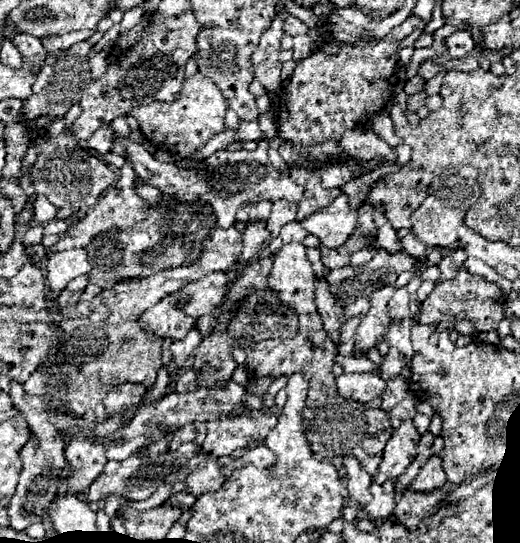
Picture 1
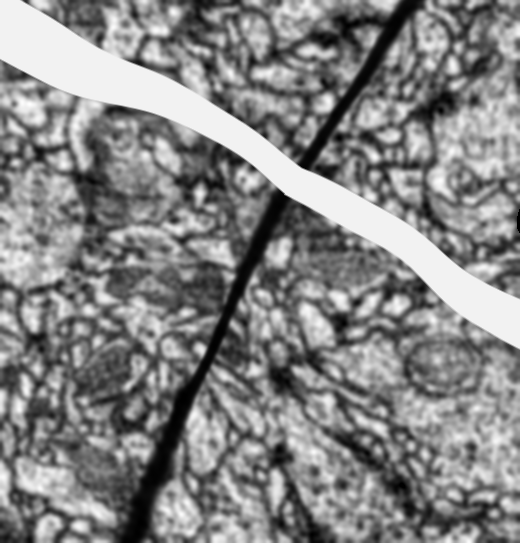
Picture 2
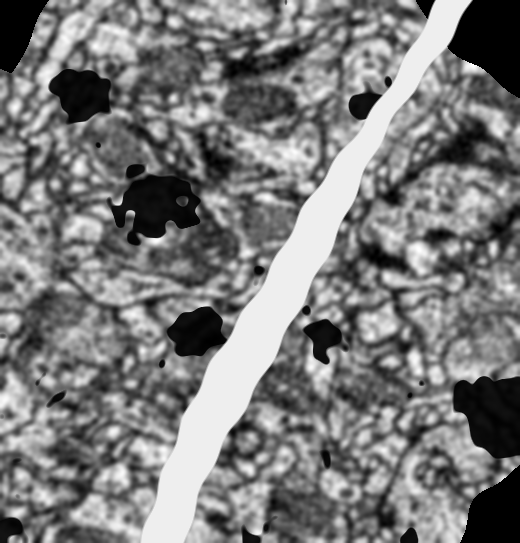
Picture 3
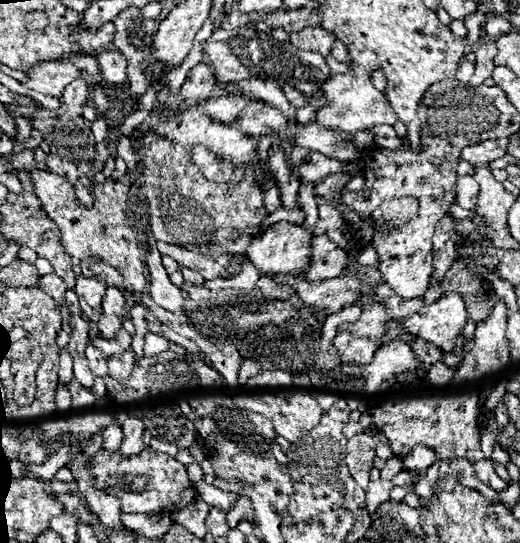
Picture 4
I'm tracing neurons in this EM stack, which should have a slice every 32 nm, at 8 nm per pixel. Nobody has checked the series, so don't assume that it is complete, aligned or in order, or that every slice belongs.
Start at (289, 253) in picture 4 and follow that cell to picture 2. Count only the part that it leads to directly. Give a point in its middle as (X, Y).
(185, 222)

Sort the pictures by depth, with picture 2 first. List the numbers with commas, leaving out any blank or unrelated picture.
2, 3, 1, 4

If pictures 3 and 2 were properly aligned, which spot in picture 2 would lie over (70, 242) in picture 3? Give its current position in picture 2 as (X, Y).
(83, 263)

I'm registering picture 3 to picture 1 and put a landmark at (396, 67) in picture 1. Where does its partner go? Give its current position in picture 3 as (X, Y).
(512, 211)

